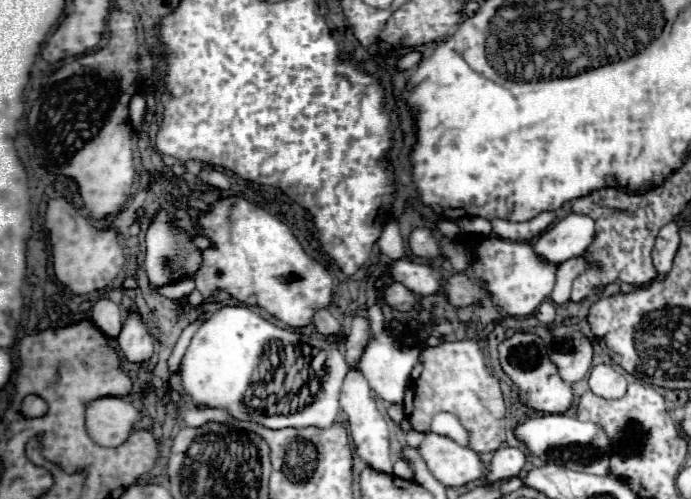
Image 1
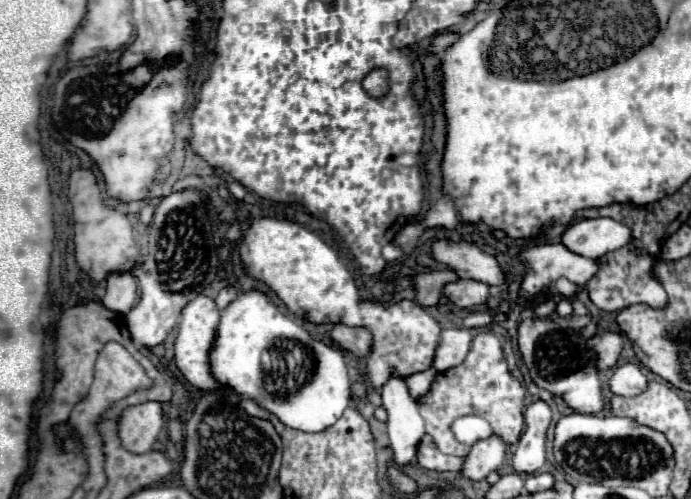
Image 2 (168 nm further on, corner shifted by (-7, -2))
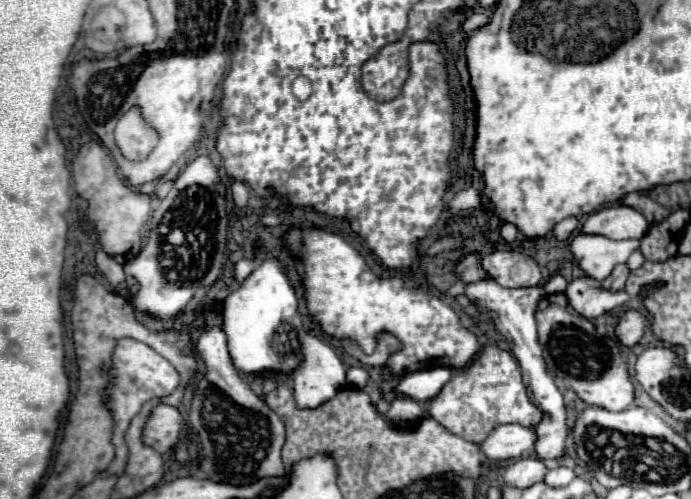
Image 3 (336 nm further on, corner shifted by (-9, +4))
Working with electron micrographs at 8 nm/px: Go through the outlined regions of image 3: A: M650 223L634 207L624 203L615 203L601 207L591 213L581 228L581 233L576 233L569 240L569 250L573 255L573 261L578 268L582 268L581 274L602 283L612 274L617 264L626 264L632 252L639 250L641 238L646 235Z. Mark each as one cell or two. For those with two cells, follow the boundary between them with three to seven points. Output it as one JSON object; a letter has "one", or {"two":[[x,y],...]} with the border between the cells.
{"A":{"two":[[581,233],[596,233],[612,239],[640,239]]}}

